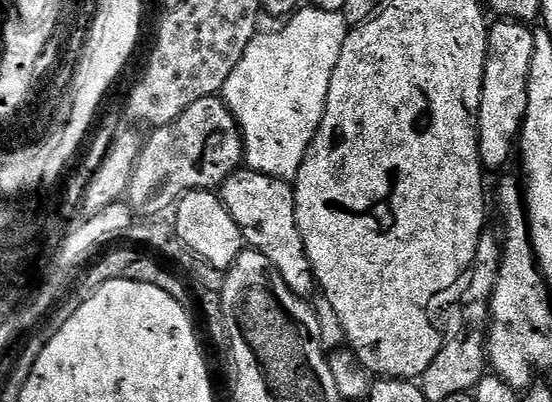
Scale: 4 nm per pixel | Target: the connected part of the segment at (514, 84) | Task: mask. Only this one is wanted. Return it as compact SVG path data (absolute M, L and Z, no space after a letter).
M499 20L487 31L487 63L483 77L483 91L481 92L481 108L479 109L479 148L480 151L507 150L511 141L520 137L523 128L523 117L527 111L527 77L529 64L533 64L533 44L535 30L530 25Z

